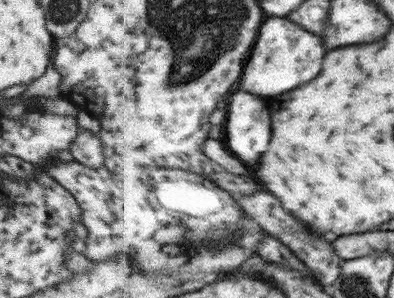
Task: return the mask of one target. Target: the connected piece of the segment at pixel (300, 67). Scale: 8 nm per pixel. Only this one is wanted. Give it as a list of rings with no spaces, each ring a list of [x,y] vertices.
[[[273,17],[273,19],[267,19],[263,23],[263,27],[260,29],[258,35],[259,41],[254,45],[253,52],[251,54],[251,61],[247,63],[247,73],[243,73],[243,81],[241,81],[241,87],[249,93],[260,95],[263,97],[273,97],[273,95],[281,95],[281,93],[287,93],[291,89],[297,89],[301,87],[303,83],[307,81],[313,81],[319,73],[321,73],[321,67],[323,67],[323,57],[327,55],[325,47],[323,47],[323,41],[321,37],[305,31],[301,25],[297,25],[294,21],[289,21],[289,18],[285,17]]]

